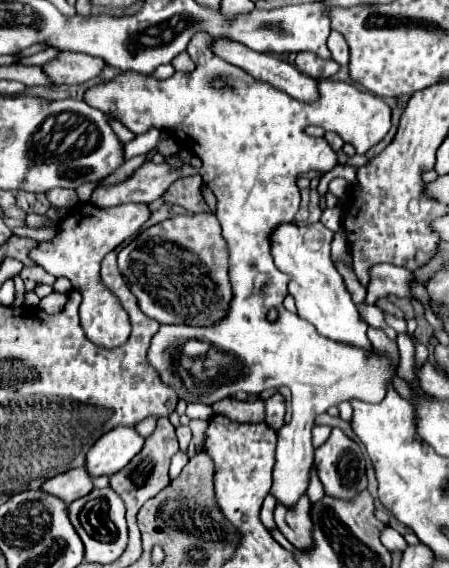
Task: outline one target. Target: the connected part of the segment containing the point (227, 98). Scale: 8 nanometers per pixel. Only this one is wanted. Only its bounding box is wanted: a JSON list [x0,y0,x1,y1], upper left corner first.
[84,32,394,508]

